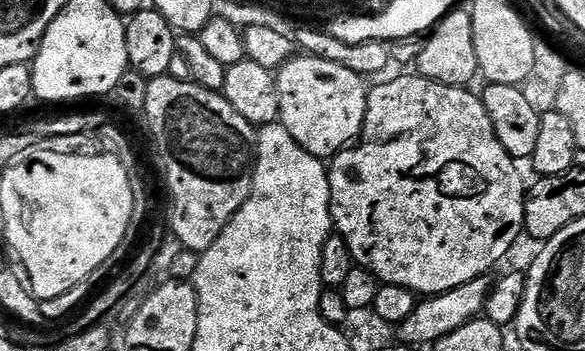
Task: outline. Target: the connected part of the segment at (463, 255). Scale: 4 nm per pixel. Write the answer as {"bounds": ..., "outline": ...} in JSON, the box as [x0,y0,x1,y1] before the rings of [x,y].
{"bounds":[327,75,526,298],"outline":[[[419,75],[396,77],[393,81],[384,81],[376,86],[373,84],[368,90],[364,126],[360,129],[358,140],[347,149],[340,150],[327,166],[332,224],[335,232],[343,237],[353,262],[359,268],[373,273],[377,281],[394,287],[406,287],[421,298],[437,297],[439,293],[454,291],[454,287],[469,285],[474,279],[491,274],[491,269],[511,251],[512,244],[522,237],[526,181],[524,185],[519,171],[516,170],[519,169],[517,162],[513,161],[506,147],[498,143],[483,100],[477,94],[475,97],[472,91],[468,87],[443,85]]]}

